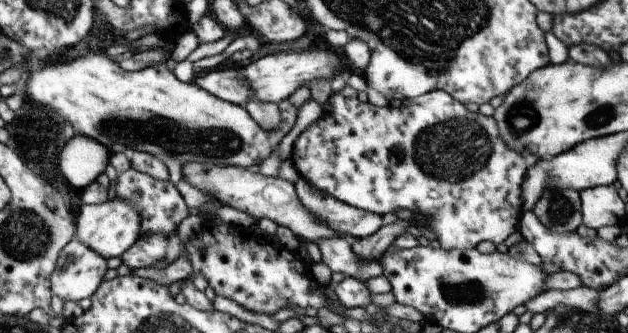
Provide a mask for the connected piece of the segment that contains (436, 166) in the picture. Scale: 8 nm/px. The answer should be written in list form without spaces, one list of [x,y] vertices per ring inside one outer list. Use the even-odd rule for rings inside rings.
[[[350,89],[331,94],[323,105],[324,116],[295,140],[291,160],[299,175],[336,200],[377,216],[401,209],[424,215],[426,226],[439,241],[441,250],[476,249],[482,241],[498,245],[519,232],[521,186],[529,166],[521,153],[505,146],[494,118],[469,112],[441,90],[403,101],[399,108],[379,108],[360,102]]]

